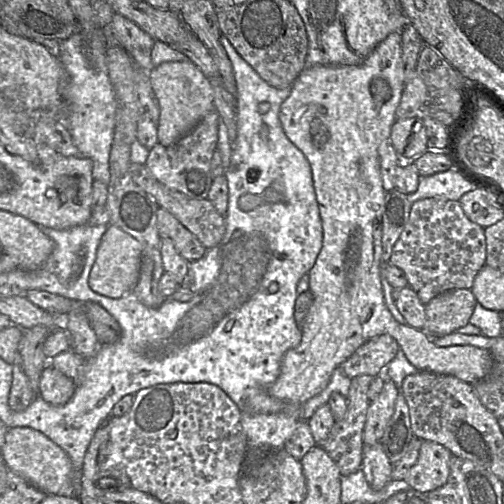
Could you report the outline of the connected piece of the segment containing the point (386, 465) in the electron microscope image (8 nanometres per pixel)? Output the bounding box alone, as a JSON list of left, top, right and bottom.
[361,442,392,491]

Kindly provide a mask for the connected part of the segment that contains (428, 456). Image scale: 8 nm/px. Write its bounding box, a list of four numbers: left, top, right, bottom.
[405,441,452,494]

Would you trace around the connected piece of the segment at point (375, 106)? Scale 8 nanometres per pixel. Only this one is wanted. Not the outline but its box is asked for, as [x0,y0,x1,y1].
[241,31,493,454]

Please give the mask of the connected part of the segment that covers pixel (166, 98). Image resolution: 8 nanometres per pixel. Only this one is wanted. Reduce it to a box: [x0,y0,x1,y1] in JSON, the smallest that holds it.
[148,59,214,146]

